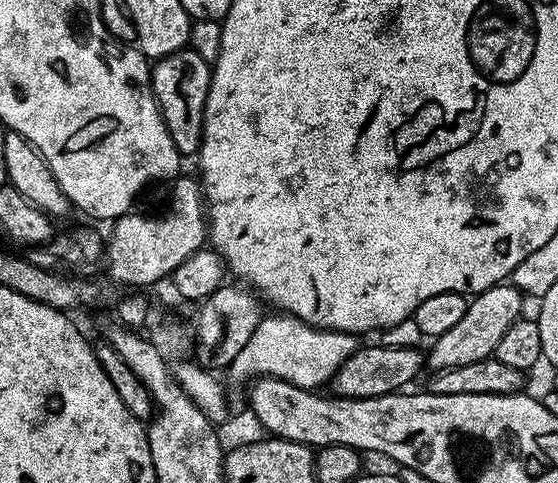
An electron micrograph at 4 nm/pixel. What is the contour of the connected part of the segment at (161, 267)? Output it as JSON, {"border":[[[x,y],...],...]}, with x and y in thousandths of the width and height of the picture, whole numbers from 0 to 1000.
{"border":[[[321,364],[310,371],[305,402],[312,412],[305,418],[305,437],[299,443],[283,443],[278,451],[267,451],[262,443],[240,443],[228,439],[203,462],[204,468],[194,480],[194,499],[188,503],[188,557],[197,557],[195,573],[206,586],[217,588],[226,596],[254,596],[247,592],[269,592],[274,584],[303,578],[315,555],[337,530],[349,526],[353,518],[364,516],[373,501],[373,462],[369,455],[369,420],[362,406],[362,379],[353,366],[332,369]]]}

